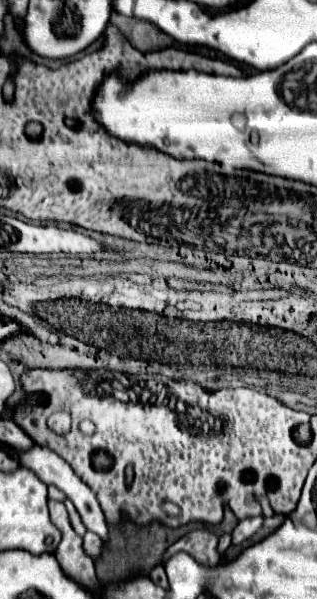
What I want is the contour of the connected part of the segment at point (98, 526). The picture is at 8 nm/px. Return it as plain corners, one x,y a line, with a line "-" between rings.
35,445
31,451
19,453
19,457
21,457
21,465
25,465
25,467
31,469
31,471
35,471
37,477
39,477
45,485
55,485
57,489
61,489
61,491
67,495
67,499
75,505
75,509
79,511
79,515
81,515
83,525
87,527
87,531
97,533
97,535
103,539
106,547
109,547
109,531
107,531
107,523
105,523
105,515
103,515
103,511
101,511
101,505
99,505
95,493
75,475
75,471
73,471
57,453
51,453
49,449
43,449
43,447
39,447
39,445

